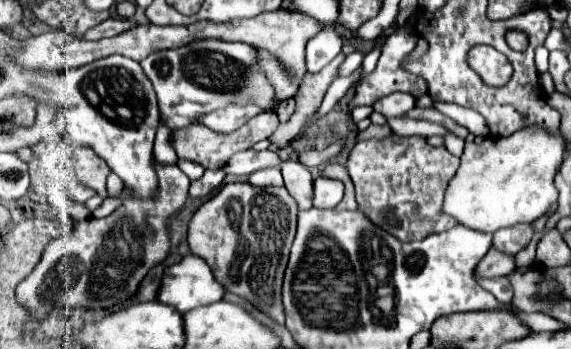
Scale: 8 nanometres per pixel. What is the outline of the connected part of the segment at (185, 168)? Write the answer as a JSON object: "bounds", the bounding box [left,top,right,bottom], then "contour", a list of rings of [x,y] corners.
{"bounds":[177,159,205,179],"contour":[[[183,159],[177,161],[177,167],[179,167],[179,169],[181,169],[189,179],[199,179],[199,177],[203,175],[203,171],[205,171],[205,169],[199,167],[197,163],[185,163]]]}

